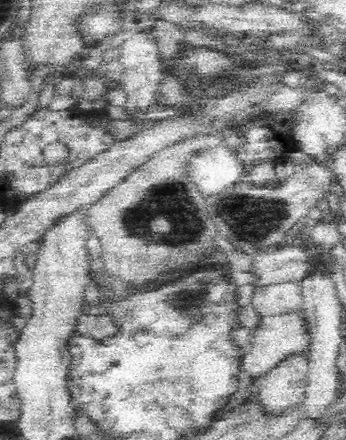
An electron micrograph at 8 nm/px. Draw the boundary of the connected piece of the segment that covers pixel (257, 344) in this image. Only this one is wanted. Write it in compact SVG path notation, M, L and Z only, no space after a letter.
M300 311L283 313L275 316L261 317L257 327L251 330L252 347L241 360L241 376L243 383L255 382L265 374L276 368L282 360L289 356L309 356L311 348L311 333L307 327L307 319L301 315Z

